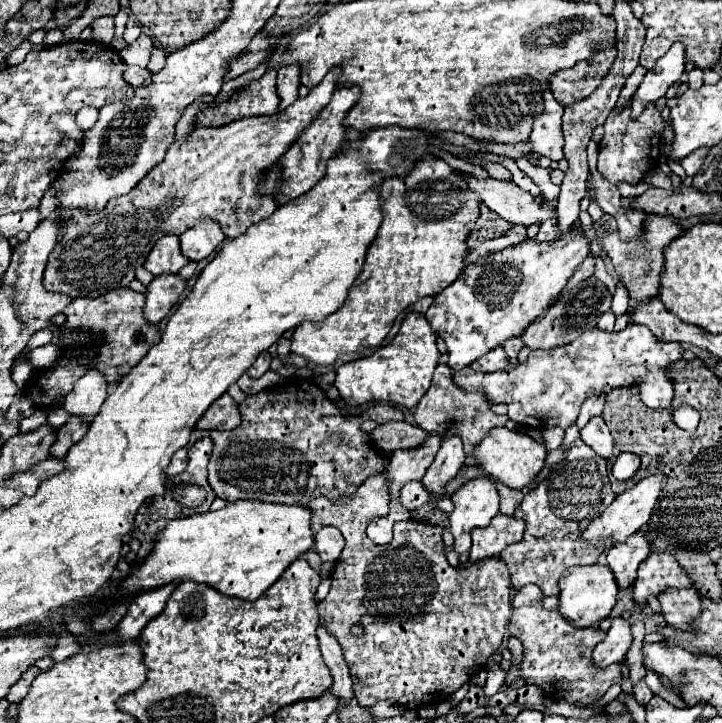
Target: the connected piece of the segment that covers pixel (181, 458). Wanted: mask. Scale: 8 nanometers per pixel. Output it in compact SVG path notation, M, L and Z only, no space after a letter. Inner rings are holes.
M179 449L179 451L173 455L173 459L171 459L169 467L165 469L165 475L173 477L173 475L181 473L185 467L187 467L187 449Z

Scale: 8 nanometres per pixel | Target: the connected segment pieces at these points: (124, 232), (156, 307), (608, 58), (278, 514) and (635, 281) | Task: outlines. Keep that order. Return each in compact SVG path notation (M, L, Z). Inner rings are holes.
M339 69L327 73L325 79L315 89L311 89L307 97L299 97L283 113L275 113L271 117L245 117L243 121L235 121L217 129L195 129L183 143L173 143L167 151L165 161L153 167L129 195L113 199L103 213L91 213L91 217L75 217L75 221L63 229L65 235L61 241L57 241L55 249L49 255L49 265L43 277L45 289L63 293L67 297L101 297L111 289L127 287L135 279L135 269L143 265L151 247L165 235L179 237L195 223L211 219L221 225L223 233L229 239L235 239L243 235L251 225L267 219L275 211L277 203L271 195L261 195L257 185L263 173L267 173L271 165L279 161L279 157L303 135L303 131L321 113L321 109L329 105L337 77Z
M165 273L165 275L155 277L147 285L147 293L145 293L147 303L145 303L143 313L147 315L147 321L159 323L177 303L179 295L185 291L185 285L187 281L175 273Z
M615 47L603 49L572 68L553 74L553 77L549 77L549 89L553 91L555 99L563 107L569 107L575 101L589 97L601 85L601 79L609 73L615 55L617 55Z
M237 501L237 503L225 505L219 511L207 511L207 513L197 513L191 517L169 521L167 527L155 535L151 553L127 573L117 593L123 593L123 599L127 599L133 593L139 595L143 591L163 587L167 583L195 581L195 583L205 583L209 587L215 587L219 593L227 597L255 601L257 597L265 593L267 587L271 587L279 579L279 575L283 573L283 569L291 565L291 561L307 553L311 547L313 547L313 535L309 529L307 507L273 505L273 503L259 503L259 501Z
M647 215L645 233L631 241L623 241L617 231L603 231L599 235L605 253L613 259L613 267L629 291L629 309L635 309L639 303L647 303L657 295L659 275L664 263L663 247L669 245L679 235L683 235L683 229L675 217L657 217L657 215Z

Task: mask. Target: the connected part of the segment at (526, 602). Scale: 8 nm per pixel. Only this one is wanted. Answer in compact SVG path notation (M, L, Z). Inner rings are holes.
M525 585L517 591L513 599L509 633L519 637L525 647L521 673L527 683L539 685L549 699L563 699L573 705L589 707L591 703L599 701L613 683L621 685L623 681L619 665L611 665L607 669L595 669L591 665L591 651L599 641L605 639L605 631L601 631L597 625L587 629L575 629L575 625L571 625L569 621L563 621L557 609L543 609L541 601L543 593L537 585Z

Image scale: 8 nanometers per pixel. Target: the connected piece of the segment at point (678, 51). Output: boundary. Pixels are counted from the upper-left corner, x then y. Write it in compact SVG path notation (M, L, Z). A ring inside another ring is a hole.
M675 43L663 57L657 59L655 67L647 71L639 89L631 101L631 117L637 119L647 103L655 103L665 91L681 79L685 71L685 49L681 43Z

